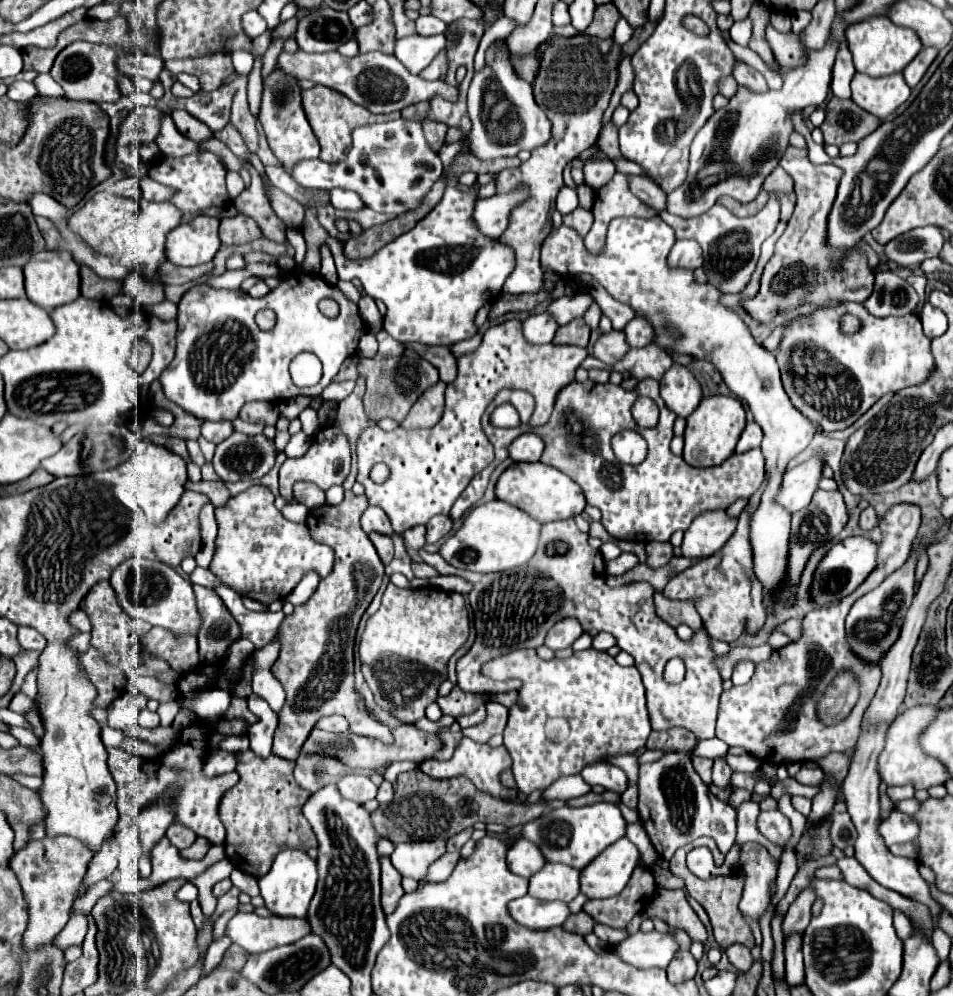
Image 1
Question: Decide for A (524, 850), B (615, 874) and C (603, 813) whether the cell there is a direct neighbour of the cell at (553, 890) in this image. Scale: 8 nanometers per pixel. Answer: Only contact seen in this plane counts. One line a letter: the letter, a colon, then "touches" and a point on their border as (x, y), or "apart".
A: touches (538, 870)
B: touches (579, 881)
C: touches (564, 863)

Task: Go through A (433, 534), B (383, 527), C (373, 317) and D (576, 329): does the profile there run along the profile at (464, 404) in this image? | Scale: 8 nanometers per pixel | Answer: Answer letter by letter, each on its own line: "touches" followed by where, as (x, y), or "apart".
A: touches (436, 515)
B: touches (385, 513)
C: apart
D: touches (569, 345)

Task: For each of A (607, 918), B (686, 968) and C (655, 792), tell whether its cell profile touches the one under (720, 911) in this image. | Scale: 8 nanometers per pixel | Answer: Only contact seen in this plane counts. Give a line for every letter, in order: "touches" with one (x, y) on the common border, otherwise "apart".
A: touches (653, 877)
B: apart
C: touches (697, 838)

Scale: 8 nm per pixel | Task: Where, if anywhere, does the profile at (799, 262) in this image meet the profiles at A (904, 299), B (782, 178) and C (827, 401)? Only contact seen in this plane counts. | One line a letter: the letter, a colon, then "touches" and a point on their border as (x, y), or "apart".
A: touches (873, 285)
B: touches (789, 175)
C: touches (840, 303)

